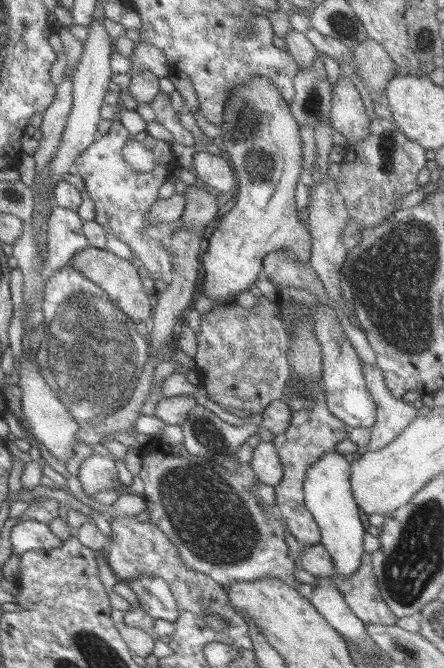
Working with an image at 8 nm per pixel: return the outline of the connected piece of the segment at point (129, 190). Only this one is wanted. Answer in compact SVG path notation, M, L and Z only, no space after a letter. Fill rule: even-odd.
M115 120L109 130L103 136L97 136L96 140L83 150L74 162L74 172L83 179L85 191L94 204L93 220L99 225L107 223L111 234L128 246L132 256L141 262L140 267L147 270L149 276L156 280L157 276L171 271L169 256L162 242L145 237L143 232L148 227L145 214L149 212L151 204L158 199L158 188L167 179L169 163L174 162L170 144L172 143L150 138L144 131L131 136L119 121ZM128 138L136 140L153 154L153 168L149 172L133 172L129 164L121 158L121 147Z

